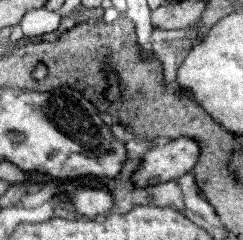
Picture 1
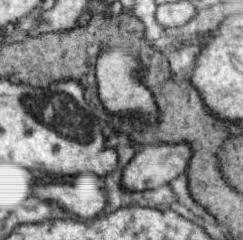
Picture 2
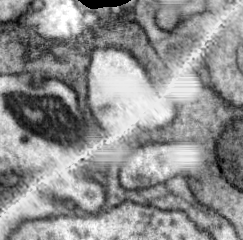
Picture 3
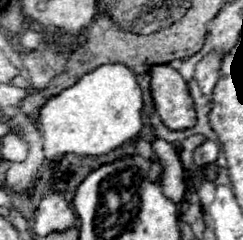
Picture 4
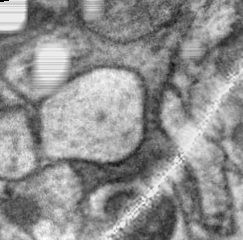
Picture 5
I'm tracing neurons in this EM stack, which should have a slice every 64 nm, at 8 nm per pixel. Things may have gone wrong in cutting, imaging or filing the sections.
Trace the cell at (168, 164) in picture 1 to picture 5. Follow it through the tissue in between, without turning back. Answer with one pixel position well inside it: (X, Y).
(206, 159)

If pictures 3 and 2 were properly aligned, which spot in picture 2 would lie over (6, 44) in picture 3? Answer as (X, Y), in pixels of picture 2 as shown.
(12, 39)

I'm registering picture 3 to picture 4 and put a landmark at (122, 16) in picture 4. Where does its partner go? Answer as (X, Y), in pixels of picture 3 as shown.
(231, 124)

